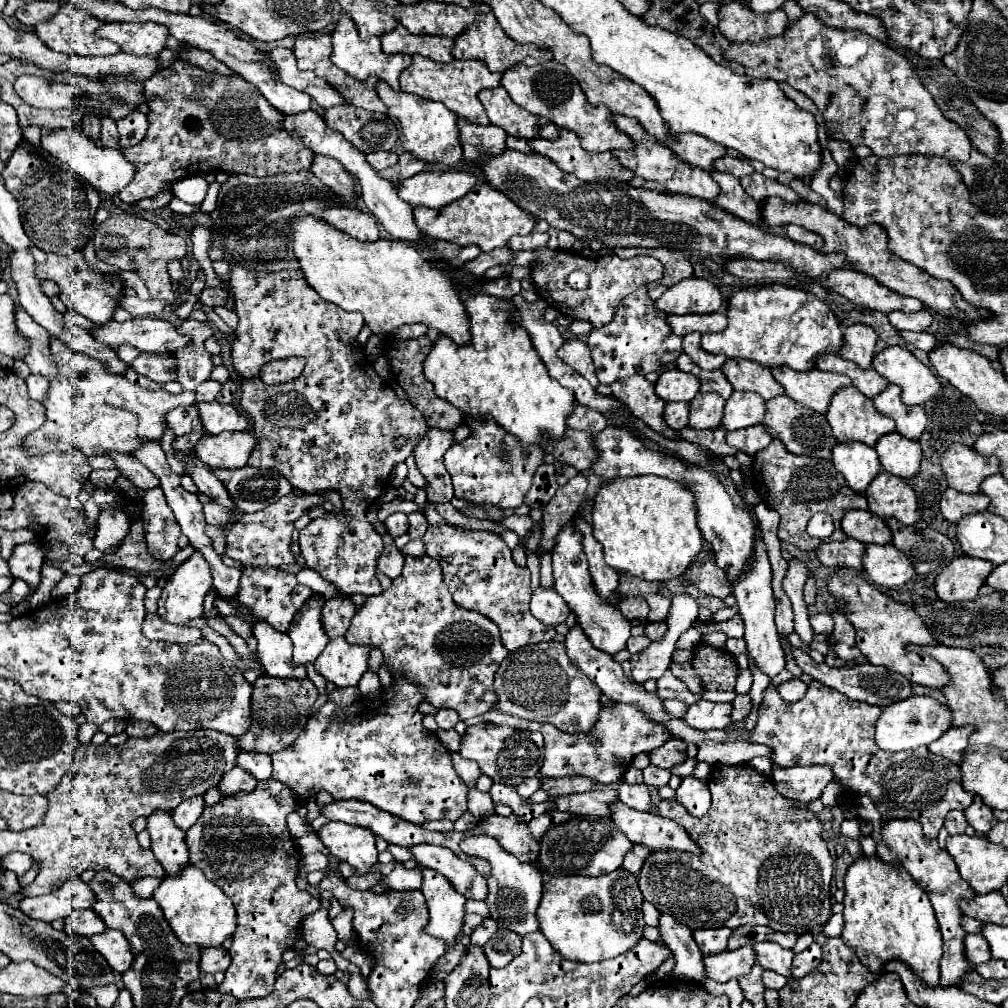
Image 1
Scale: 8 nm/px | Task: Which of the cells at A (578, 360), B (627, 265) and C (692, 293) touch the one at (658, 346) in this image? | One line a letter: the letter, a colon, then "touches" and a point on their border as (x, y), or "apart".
A: touches (592, 361)
B: touches (618, 306)
C: touches (659, 310)

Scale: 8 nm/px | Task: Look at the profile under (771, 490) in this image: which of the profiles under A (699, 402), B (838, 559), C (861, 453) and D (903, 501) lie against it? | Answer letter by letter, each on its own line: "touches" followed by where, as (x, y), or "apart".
A: apart
B: touches (828, 542)
C: touches (845, 479)
D: touches (866, 501)

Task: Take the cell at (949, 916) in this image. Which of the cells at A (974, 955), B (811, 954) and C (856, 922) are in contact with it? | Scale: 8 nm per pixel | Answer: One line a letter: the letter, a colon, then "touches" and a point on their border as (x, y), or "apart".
A: touches (965, 953)
B: apart
C: touches (934, 914)

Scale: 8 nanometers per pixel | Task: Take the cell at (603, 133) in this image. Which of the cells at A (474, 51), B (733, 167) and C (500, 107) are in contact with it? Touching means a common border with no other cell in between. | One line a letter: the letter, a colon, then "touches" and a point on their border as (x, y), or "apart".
A: touches (511, 67)
B: apart
C: touches (519, 105)

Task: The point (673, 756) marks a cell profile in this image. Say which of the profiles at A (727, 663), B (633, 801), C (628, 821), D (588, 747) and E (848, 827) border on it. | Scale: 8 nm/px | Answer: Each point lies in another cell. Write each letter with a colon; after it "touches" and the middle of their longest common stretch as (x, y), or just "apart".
A: apart
B: apart
C: apart
D: touches (659, 746)
E: apart

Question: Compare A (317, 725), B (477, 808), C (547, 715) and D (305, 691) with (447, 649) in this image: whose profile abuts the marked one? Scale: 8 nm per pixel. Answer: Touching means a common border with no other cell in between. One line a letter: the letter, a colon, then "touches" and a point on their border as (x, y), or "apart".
A: touches (414, 683)
B: apart
C: touches (493, 681)
D: apart

